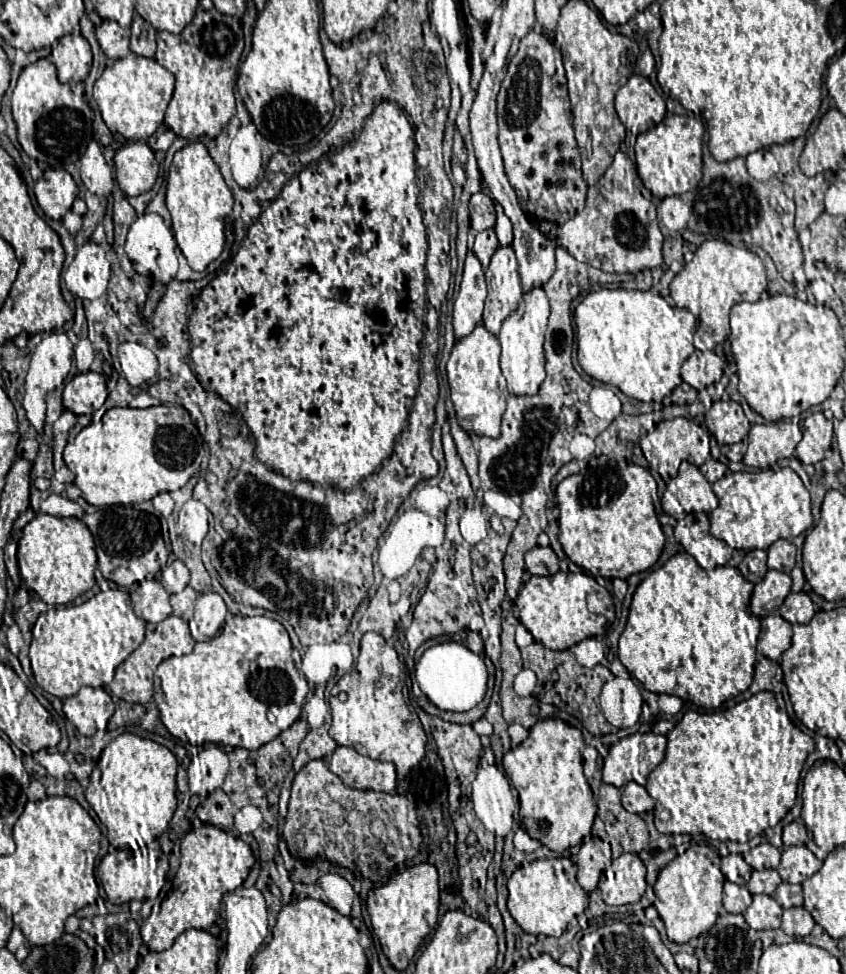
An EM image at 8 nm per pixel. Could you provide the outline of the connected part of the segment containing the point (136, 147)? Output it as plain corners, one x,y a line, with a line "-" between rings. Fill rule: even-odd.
130,143
116,151
116,181
126,197
142,195
152,189
158,179
158,161
146,143

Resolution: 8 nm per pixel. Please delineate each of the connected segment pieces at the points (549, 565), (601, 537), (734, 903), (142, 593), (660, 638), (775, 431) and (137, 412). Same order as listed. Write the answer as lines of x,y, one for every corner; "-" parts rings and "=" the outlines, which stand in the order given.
534,547
526,553
526,569
532,575
554,575
558,571
558,557
550,547
=
590,463
582,473
570,475
556,487
558,499
558,539
566,557
578,567
590,571
594,577
600,575
604,579
628,579
634,573
647,571
658,561
664,548
664,533
658,520
662,513
661,500
657,491
657,483
648,469
628,463
626,467
610,465
610,463
=
726,881
724,883
724,907
730,913
744,913
752,903
752,895
746,887
=
158,579
140,581
130,597
134,603
134,613
148,623
160,623
172,613
170,595
=
686,551
670,557
660,569
648,573
632,597
626,629
620,635
618,659
648,691
676,695
702,709
716,709
724,701
744,693
754,675
756,639
760,619
750,611
750,595
754,585
742,577
736,567
702,569
=
800,417
752,425
748,435
748,451
744,463
750,467
766,469
778,459
792,457
802,439
=
114,407
104,413
100,423
90,423
68,441
63,459
76,477
74,485
90,505
126,505
184,487
200,469
202,445
202,435
184,407

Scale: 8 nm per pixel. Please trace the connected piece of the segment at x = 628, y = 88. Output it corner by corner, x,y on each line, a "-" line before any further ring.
632,75
616,93
616,113
632,135
640,135
664,119
666,103
646,77

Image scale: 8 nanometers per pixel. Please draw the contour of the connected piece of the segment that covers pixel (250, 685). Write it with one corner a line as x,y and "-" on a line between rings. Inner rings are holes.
228,615
222,631
216,637
196,643
194,651
188,655
164,659
156,669
156,679
160,681
162,694
154,694
153,700
158,705
162,723
174,737
190,745
218,743
244,747
250,751
262,747
288,729
300,717
302,703
308,693
308,683
292,661
288,631
270,617

